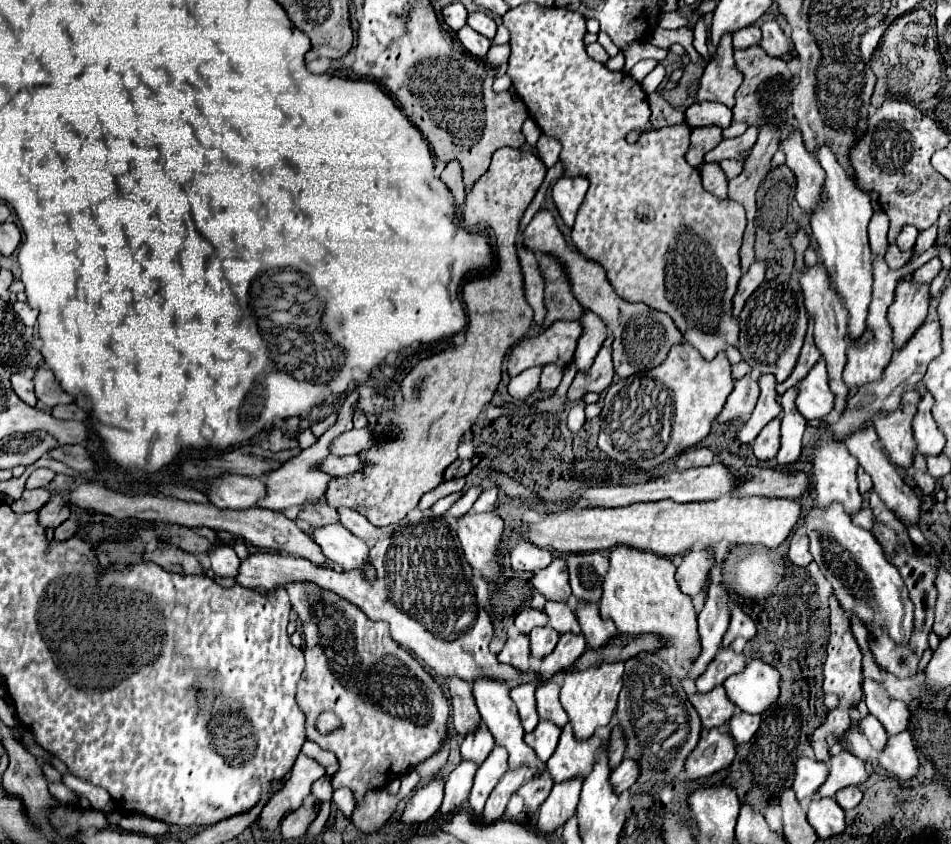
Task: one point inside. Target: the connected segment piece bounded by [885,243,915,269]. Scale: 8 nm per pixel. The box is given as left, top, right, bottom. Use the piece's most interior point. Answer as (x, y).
(895, 258)

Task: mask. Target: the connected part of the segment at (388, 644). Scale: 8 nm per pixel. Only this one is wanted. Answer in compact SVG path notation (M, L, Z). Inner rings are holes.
M291 583L287 593L303 625L305 671L297 683L297 705L307 715L307 739L317 743L321 749L333 751L339 759L339 773L333 777L333 787L349 787L355 799L361 799L369 789L381 789L393 777L401 777L407 771L413 771L423 759L441 747L443 739L447 737L449 703L437 681L419 665L419 661L391 639L387 623L369 621L367 615L357 611L353 603L313 583ZM327 709L337 713L341 727L329 735L321 735L315 729L315 719Z

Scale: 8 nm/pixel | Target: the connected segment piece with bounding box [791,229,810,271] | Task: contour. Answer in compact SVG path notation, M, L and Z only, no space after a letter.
M799 229L792 237L792 247L795 251L795 271L801 271L801 261L804 259L804 252L809 246L809 237L803 229Z

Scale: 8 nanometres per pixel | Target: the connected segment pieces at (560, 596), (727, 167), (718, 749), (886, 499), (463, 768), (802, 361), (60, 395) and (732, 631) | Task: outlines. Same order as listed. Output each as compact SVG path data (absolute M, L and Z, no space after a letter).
M555 559L549 567L537 571L531 585L549 601L569 601L571 587L567 577L567 567L563 559Z
M749 149L739 159L725 159L725 161L721 161L721 169L725 171L727 179L733 179L733 177L737 177L743 171L743 165L745 165L747 155L749 155Z
M711 729L701 733L697 747L691 751L689 759L685 759L685 779L701 779L709 777L719 769L731 765L735 757L735 741L729 733L721 729Z
M869 423L867 427L863 427L863 429L853 431L853 433L845 439L847 449L859 459L859 465L871 475L873 487L875 487L875 491L879 493L879 497L883 499L883 503L887 505L887 509L891 509L897 517L903 517L903 519L909 519L911 523L917 523L917 519L919 519L919 499L917 499L917 495L901 481L901 477L897 475L895 465L889 461L887 453L885 453L877 443L879 443L879 437L877 437L877 433L875 433L875 429L873 429L871 423Z
M461 761L455 771L451 771L447 775L445 781L445 797L441 803L441 813L451 813L455 811L459 805L465 803L465 799L469 797L469 791L473 787L473 777L475 777L477 765L469 763L469 761Z
M809 319L809 329L807 329L807 337L805 337L805 343L803 343L803 349L799 353L799 359L797 359L797 365L793 369L793 373L789 375L789 379L785 379L785 383L779 383L777 385L777 393L783 395L787 389L795 387L807 373L809 369L821 359L821 353L817 351L815 343L813 343L813 321Z
M47 367L37 369L33 381L35 381L37 399L39 399L41 403L45 403L49 409L55 407L55 405L75 403L73 395L67 395L67 393L61 389L61 385L57 383L57 379L55 379L55 375L53 375L51 369L47 369Z
M733 605L731 607L731 619L729 619L729 629L727 633L723 635L723 643L721 647L729 647L729 643L735 639L735 637L745 637L745 639L753 639L757 635L757 627L753 623L753 619L749 615L745 615L741 611L741 607Z

